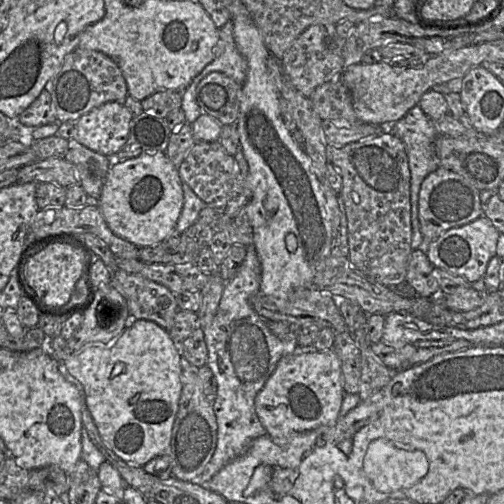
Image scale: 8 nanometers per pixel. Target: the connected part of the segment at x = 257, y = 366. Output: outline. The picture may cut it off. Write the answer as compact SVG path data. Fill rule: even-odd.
M254 245L245 247L245 259L236 275L225 281L212 322L202 328L208 349L206 364L217 382L217 393L213 401L217 444L202 474L192 480L197 485L210 481L227 463L241 455L254 439L267 434L255 411L255 397L275 370L278 361L301 349L296 337L277 336L270 330L268 321L251 307L250 297L260 291L261 264Z

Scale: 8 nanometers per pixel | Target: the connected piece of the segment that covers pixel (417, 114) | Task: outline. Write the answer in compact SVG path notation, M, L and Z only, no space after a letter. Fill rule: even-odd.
M419 105L411 108L408 113L400 120L391 124L387 129L391 131L394 135L398 136L405 144L406 153L408 156L408 162L411 172L411 218L412 218L412 250L419 249L422 242L425 240L419 222L418 214L418 204L419 204L419 192L421 189L421 184L425 177L436 170L440 165L439 157L435 150L435 141L440 135L433 123L422 110Z

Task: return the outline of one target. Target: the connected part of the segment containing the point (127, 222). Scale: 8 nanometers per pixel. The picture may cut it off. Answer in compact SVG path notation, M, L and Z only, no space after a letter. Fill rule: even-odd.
M165 152L142 153L137 157L113 160L97 202L111 231L137 247L148 247L164 242L176 229L184 204L183 181L178 167Z

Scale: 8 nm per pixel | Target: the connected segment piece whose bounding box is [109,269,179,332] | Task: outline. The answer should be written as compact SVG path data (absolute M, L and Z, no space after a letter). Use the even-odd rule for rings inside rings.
M122 269L112 272L113 285L125 298L128 310L137 319L157 323L168 332L179 310L175 293L166 286Z

